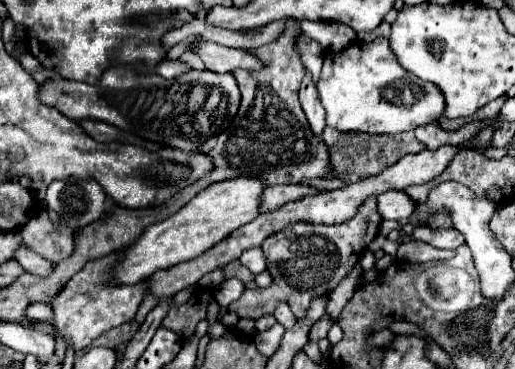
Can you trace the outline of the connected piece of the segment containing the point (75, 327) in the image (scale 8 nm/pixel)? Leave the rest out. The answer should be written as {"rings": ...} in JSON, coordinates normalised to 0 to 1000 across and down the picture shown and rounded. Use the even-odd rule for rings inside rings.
{"rings":[[[216,686],[208,696],[173,707],[153,740],[146,740],[126,778],[115,789],[115,799],[107,799],[107,810],[99,810],[99,837],[103,837],[103,864],[99,870],[76,870],[76,875],[91,875],[107,892],[107,908],[118,908],[130,935],[138,935],[146,951],[165,946],[169,935],[177,935],[177,924],[184,913],[192,913],[196,902],[247,875],[262,859],[278,799],[282,799],[282,772],[278,762],[266,772],[208,772],[200,767],[200,740],[208,734],[208,724],[216,724],[227,702],[227,691]]]}

